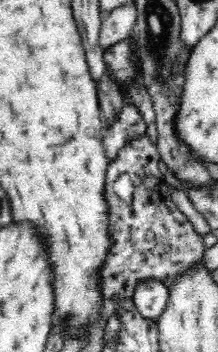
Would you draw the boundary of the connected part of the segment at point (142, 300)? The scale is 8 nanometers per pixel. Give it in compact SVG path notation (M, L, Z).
M146 278L136 284L133 292L133 301L138 311L144 317L157 320L157 316L164 310L169 288L159 278Z

